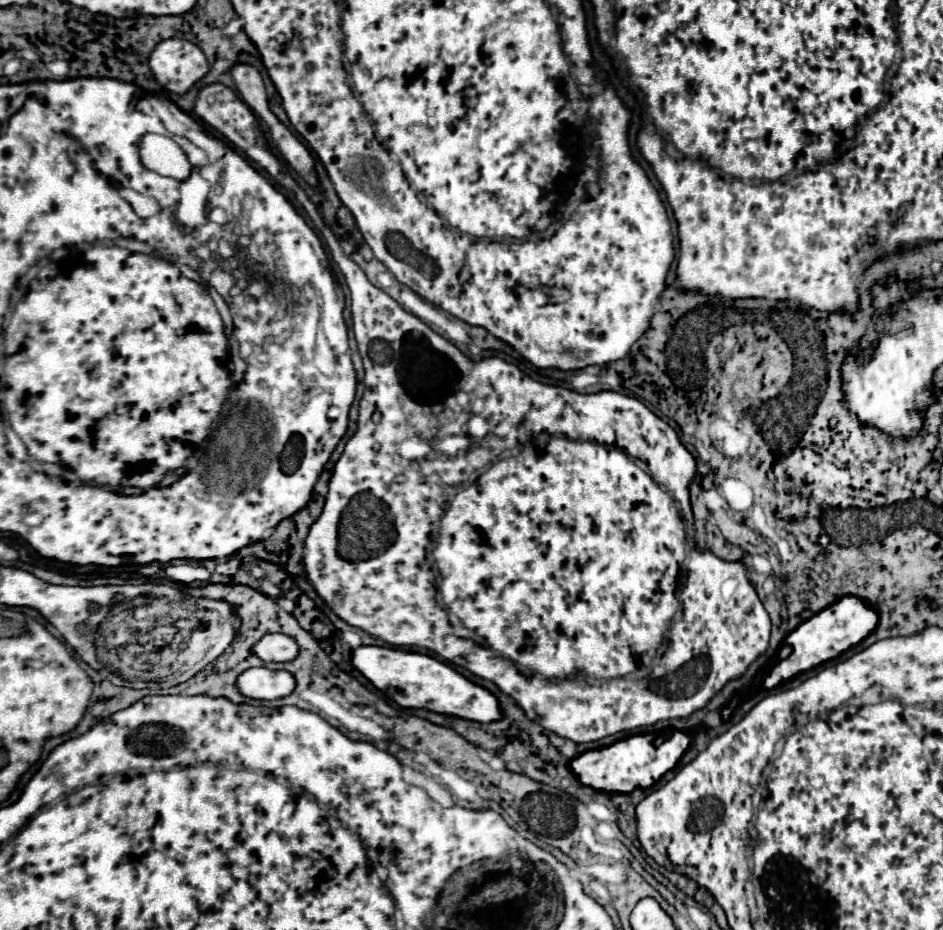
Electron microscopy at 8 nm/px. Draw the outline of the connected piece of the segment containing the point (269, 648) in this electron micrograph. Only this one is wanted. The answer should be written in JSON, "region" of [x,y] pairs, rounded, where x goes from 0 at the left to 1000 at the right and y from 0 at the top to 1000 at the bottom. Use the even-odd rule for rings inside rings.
{"region":[[[282,682],[271,695],[269,701],[280,712],[308,712],[316,705],[316,692],[310,684],[303,682]]]}

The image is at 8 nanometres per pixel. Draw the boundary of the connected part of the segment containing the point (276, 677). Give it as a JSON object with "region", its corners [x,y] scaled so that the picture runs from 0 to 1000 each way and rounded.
{"region":[[[265,718],[252,727],[252,740],[263,751],[293,753],[312,744],[314,729],[303,720]]]}

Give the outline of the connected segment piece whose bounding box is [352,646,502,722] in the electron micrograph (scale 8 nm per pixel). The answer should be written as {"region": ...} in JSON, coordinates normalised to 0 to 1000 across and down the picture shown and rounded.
{"region":[[[382,695],[373,701],[373,714],[426,761],[452,761],[503,776],[522,776],[532,772],[530,755],[520,742],[498,733],[479,716],[462,710],[460,705],[407,695]]]}

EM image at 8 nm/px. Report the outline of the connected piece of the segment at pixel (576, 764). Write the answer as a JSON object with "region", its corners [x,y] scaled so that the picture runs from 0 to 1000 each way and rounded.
{"region":[[[715,785],[710,794],[704,794],[698,802],[694,800],[696,789],[674,789],[666,791],[662,796],[655,796],[647,802],[634,804],[634,806],[624,806],[617,813],[607,817],[607,828],[613,832],[613,837],[638,852],[655,852],[655,854],[666,854],[672,847],[689,847],[694,841],[698,841],[706,830],[710,830],[723,815],[723,811],[730,806],[734,800],[738,787],[723,787]]]}

